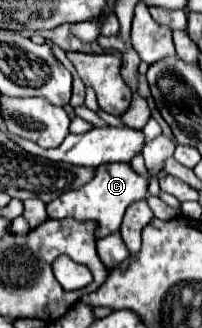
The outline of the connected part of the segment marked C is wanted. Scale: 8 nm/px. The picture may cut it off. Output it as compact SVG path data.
M106 163L106 165L96 167L92 181L82 185L78 191L70 191L54 199L52 203L46 205L46 211L50 219L74 217L78 221L96 221L98 223L96 237L106 237L120 229L126 207L134 201L146 199L146 191L148 191L148 179L138 175L130 167L130 163Z

